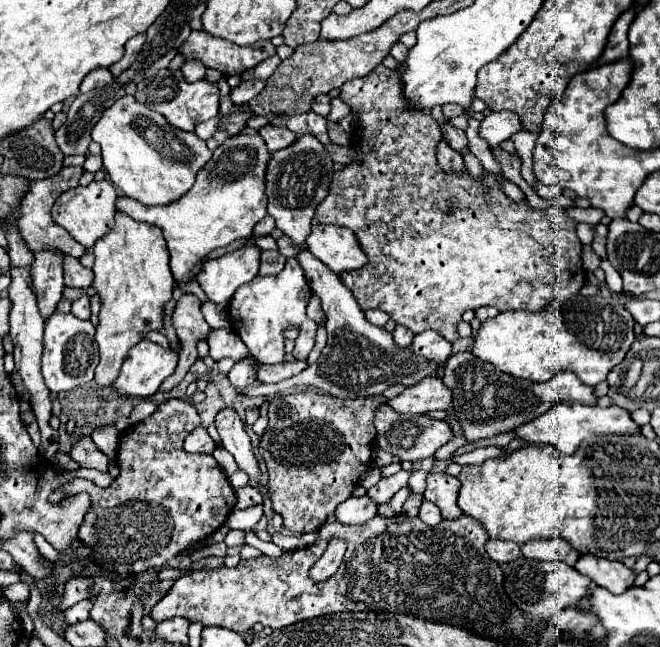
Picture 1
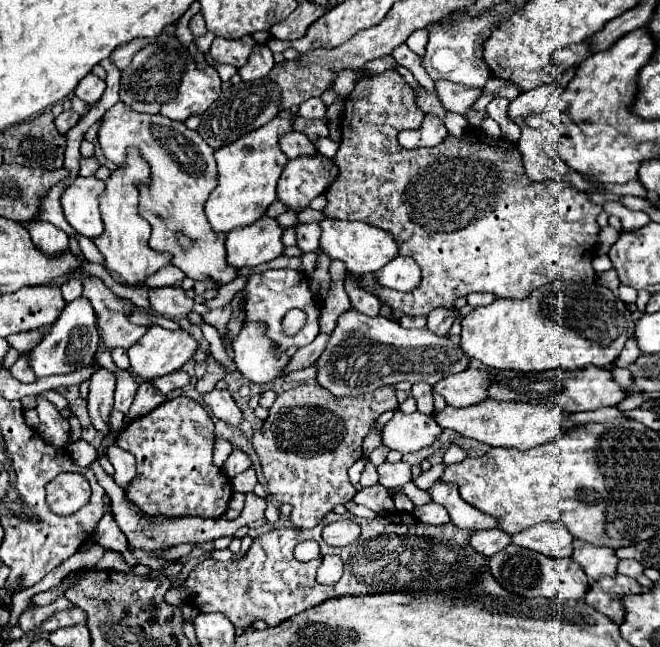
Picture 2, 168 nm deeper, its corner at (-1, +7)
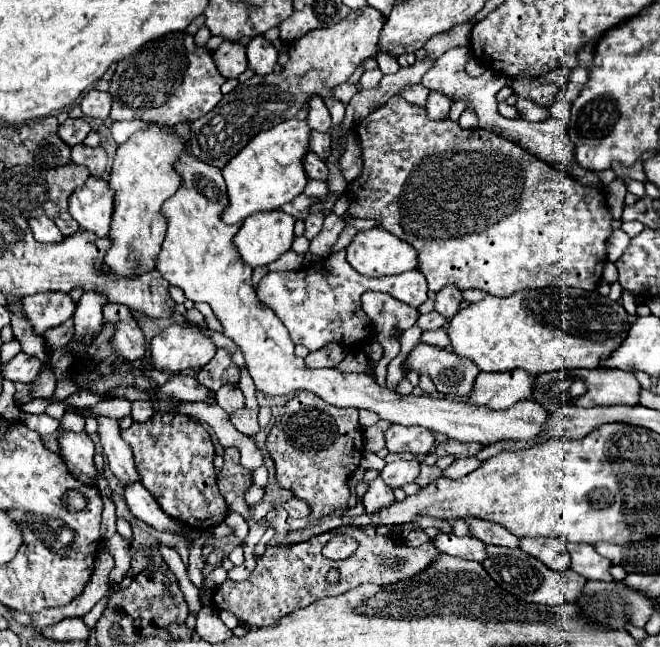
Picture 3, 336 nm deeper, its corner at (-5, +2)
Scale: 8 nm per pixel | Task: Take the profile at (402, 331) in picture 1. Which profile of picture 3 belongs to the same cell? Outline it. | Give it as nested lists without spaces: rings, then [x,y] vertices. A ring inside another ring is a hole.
[[[431,311],[427,315],[421,315],[417,319],[417,327],[421,327],[423,331],[429,331],[429,329],[437,329],[437,327],[443,327],[447,323],[447,319],[443,315],[439,315],[437,311]]]

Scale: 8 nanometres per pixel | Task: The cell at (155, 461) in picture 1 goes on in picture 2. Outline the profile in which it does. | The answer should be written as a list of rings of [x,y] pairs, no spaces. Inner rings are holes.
[[[177,396],[163,402],[151,410],[151,414],[131,420],[117,436],[117,446],[131,452],[136,461],[135,478],[127,484],[125,498],[143,514],[143,518],[179,518],[179,516],[199,516],[199,518],[221,518],[233,496],[233,484],[223,474],[219,466],[213,464],[213,420],[207,410],[187,396]]]

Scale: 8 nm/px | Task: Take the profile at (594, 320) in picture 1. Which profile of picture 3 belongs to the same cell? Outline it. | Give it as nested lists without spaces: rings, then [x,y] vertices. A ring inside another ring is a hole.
[[[545,287],[523,289],[509,297],[491,297],[461,309],[449,323],[447,335],[457,355],[477,363],[481,371],[523,367],[531,375],[557,369],[597,369],[599,359],[615,351],[631,327],[621,303],[597,291]]]

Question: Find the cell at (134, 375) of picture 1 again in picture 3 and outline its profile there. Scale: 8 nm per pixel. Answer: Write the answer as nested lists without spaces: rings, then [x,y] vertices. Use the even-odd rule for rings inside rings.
[[[175,323],[151,341],[151,367],[167,375],[205,367],[217,347],[201,325]]]

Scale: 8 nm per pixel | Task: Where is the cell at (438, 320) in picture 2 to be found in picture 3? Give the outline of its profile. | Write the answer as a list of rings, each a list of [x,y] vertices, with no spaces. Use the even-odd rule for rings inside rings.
[[[441,287],[437,291],[437,297],[435,297],[435,309],[445,315],[447,319],[451,319],[457,311],[459,311],[459,303],[461,303],[461,291],[457,287]]]

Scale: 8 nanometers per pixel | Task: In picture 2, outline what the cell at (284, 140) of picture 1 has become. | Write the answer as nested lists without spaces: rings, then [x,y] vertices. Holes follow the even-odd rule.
[[[289,130],[279,138],[279,148],[287,154],[287,158],[297,158],[301,154],[315,154],[315,146],[309,142],[305,134],[299,134],[295,130]]]

